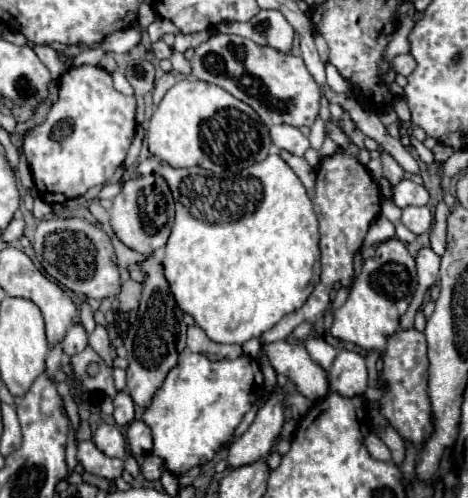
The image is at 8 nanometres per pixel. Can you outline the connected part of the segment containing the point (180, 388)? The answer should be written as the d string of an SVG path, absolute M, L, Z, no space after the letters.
M182 351L178 365L168 373L142 417L154 435L152 453L160 455L166 469L174 475L184 475L188 469L212 461L220 447L232 439L246 411L262 395L262 387L260 365L250 355L234 361L210 361L200 353Z

